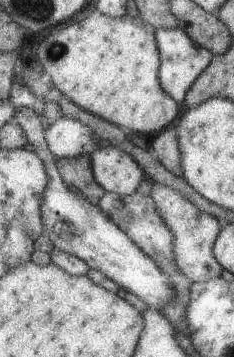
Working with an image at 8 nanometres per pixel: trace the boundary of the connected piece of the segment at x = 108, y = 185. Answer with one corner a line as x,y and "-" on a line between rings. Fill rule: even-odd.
112,144
103,145
92,153
91,165
96,182
106,193
134,194
146,177
136,159

